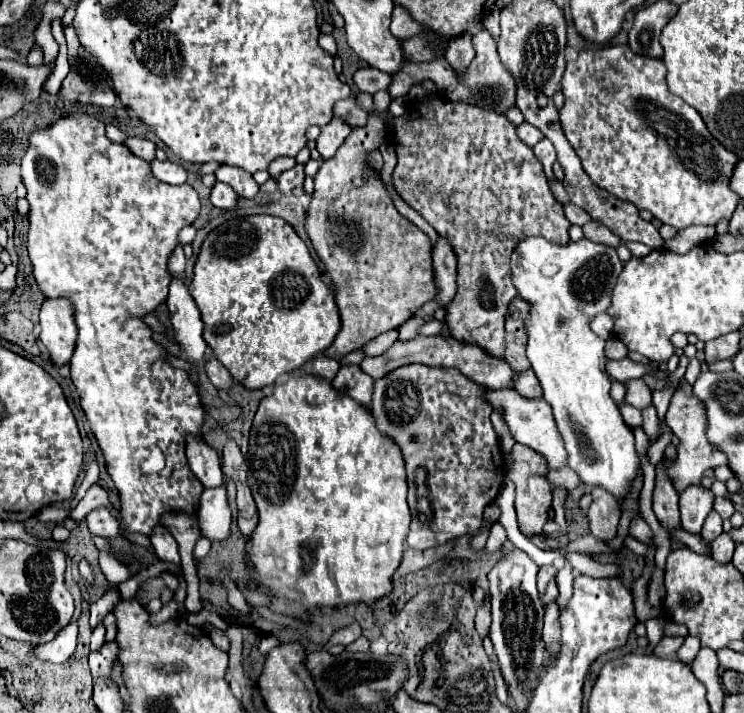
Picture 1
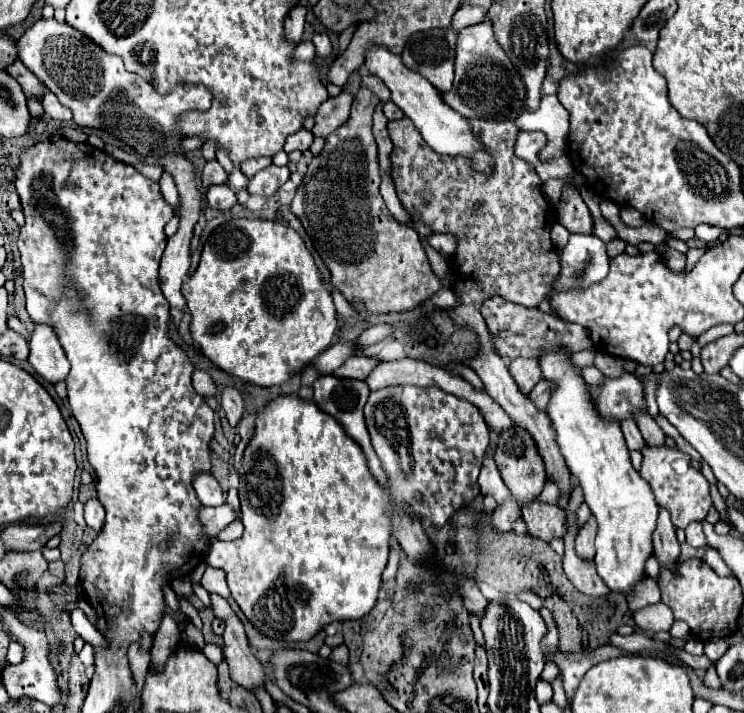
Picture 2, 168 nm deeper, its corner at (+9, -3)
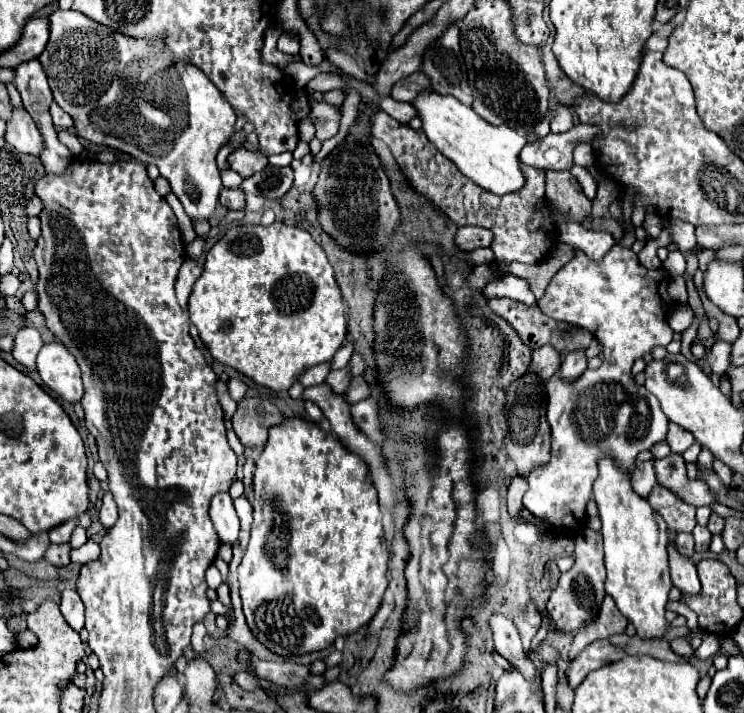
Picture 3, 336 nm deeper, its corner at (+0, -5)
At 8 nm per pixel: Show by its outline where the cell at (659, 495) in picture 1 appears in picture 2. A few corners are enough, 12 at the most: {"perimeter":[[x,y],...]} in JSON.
{"perimeter":[[660,510],[652,534],[654,554],[674,568],[680,556],[676,528],[668,510]]}

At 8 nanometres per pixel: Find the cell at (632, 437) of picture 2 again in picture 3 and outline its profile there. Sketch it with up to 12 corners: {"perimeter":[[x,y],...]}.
{"perimeter":[[643,462],[631,472],[633,490],[647,498],[657,486],[653,462]]}

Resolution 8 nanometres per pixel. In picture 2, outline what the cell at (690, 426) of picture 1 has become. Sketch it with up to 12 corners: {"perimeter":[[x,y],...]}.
{"perimeter":[[644,446],[640,476],[676,528],[702,522],[710,484],[678,448]]}

